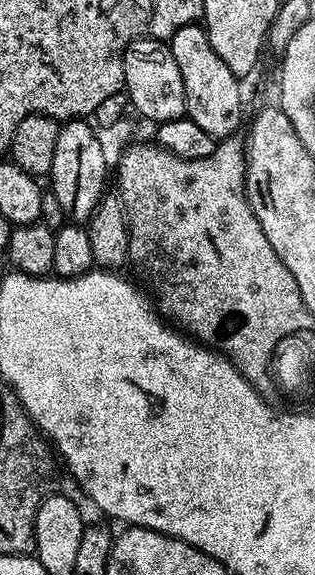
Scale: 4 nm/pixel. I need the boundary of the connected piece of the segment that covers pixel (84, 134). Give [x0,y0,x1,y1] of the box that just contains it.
[48,121,106,225]

